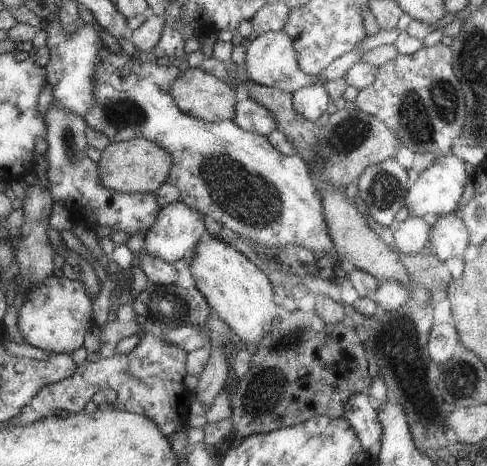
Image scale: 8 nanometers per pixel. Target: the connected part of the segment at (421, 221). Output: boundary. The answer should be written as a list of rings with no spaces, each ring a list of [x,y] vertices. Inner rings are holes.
[[[411,214],[394,231],[393,247],[402,255],[416,255],[429,247],[433,225],[425,218]]]

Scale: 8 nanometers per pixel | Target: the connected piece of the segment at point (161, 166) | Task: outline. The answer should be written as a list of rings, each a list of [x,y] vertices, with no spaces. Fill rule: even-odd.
[[[136,137],[127,141],[115,141],[101,152],[98,162],[99,181],[105,188],[119,193],[150,194],[156,193],[167,183],[173,169],[173,156],[154,142]]]

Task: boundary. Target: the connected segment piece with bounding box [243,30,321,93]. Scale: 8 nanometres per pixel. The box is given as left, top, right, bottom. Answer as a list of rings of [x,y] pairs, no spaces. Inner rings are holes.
[[[284,30],[266,32],[250,41],[243,65],[247,75],[256,83],[279,88],[289,93],[294,93],[309,85],[317,85],[317,82],[321,80],[321,76],[312,76],[301,70],[300,59],[293,44],[293,39]]]

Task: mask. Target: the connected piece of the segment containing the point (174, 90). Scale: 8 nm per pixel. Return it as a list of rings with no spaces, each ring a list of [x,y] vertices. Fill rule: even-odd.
[[[200,66],[192,69],[184,67],[184,71],[173,83],[169,92],[175,104],[184,113],[211,122],[232,121],[235,118],[240,97],[240,93],[228,81],[213,76],[213,73],[205,72]]]

